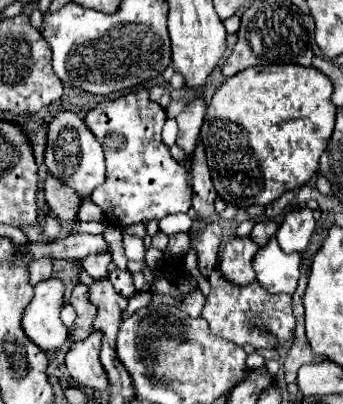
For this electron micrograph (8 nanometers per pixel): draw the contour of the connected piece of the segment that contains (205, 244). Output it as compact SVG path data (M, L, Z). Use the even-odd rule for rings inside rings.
M208 223L200 233L192 235L192 247L198 251L198 267L204 277L212 273L218 261L218 247L222 241L222 229L218 223Z

